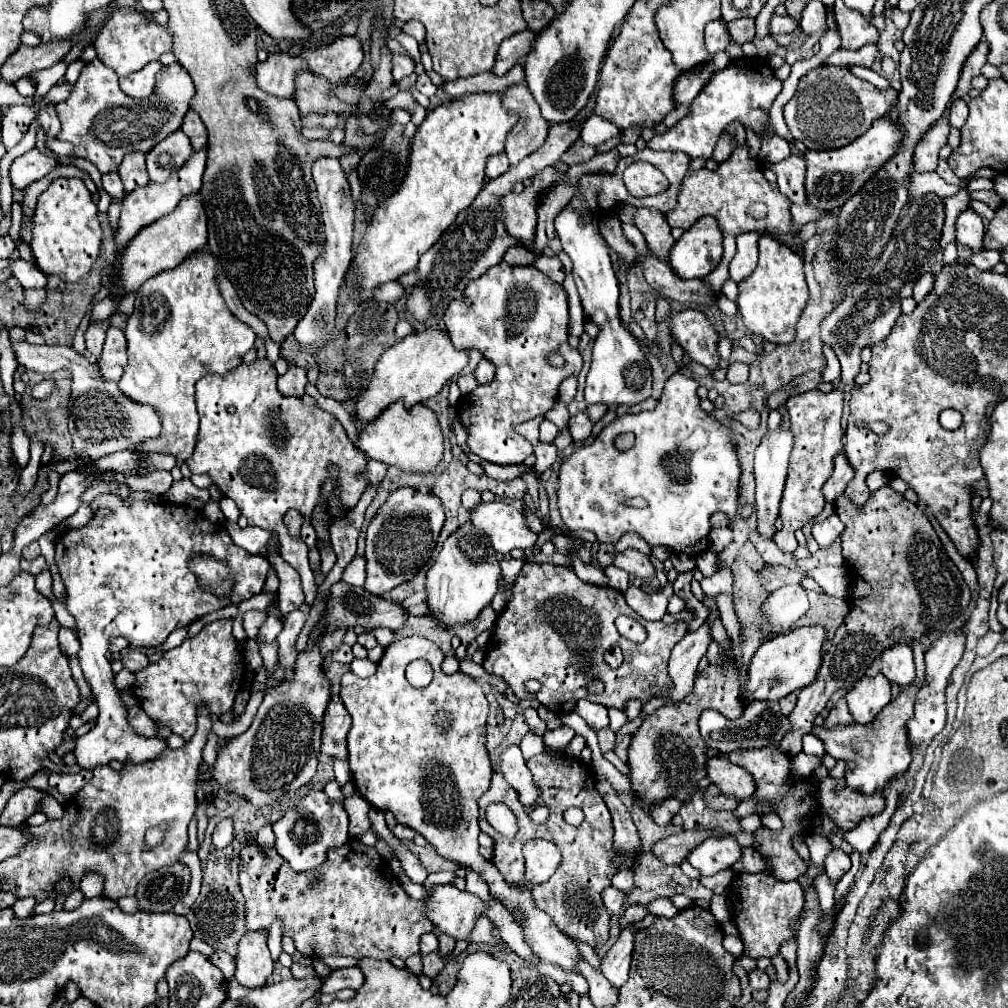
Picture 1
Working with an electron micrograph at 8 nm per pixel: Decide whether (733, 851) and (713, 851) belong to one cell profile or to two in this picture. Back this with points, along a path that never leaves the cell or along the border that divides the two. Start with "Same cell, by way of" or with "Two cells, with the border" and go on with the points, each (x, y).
Same cell, by way of (726, 844)

